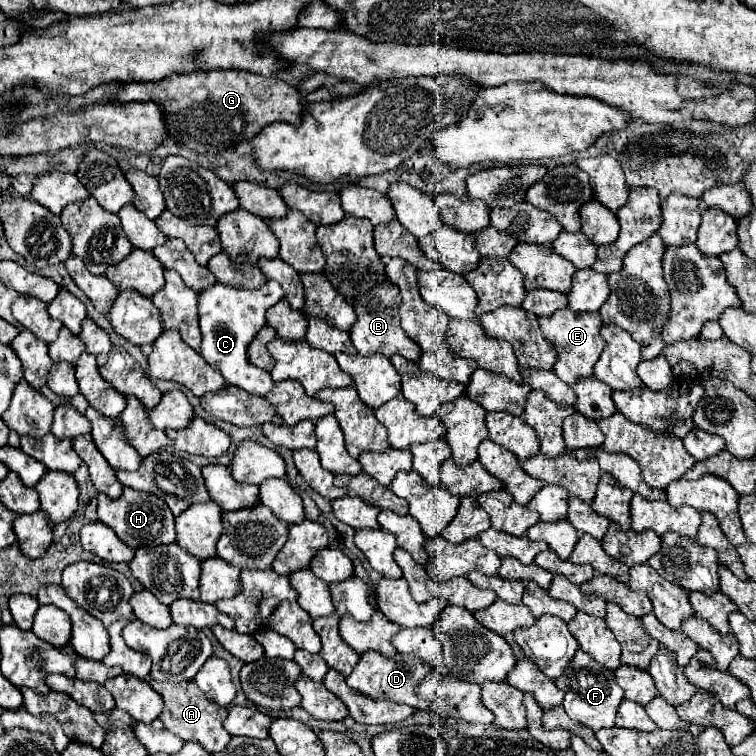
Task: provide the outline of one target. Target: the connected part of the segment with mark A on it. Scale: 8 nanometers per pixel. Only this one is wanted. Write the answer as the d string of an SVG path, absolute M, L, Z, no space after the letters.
M152 676L146 678L146 682L164 698L164 710L158 720L162 720L164 728L180 736L182 740L194 740L202 744L202 748L210 754L216 754L218 750L224 750L226 744L230 742L230 734L224 730L222 722L228 716L228 708L216 706L216 702L208 700L204 692L190 680L190 682L178 682L178 684L166 684L166 682L156 682Z

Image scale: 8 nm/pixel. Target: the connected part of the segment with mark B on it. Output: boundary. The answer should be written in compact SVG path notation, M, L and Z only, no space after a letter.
M390 282L376 284L368 294L354 300L354 310L356 310L358 320L350 330L350 340L362 356L384 354L390 358L392 354L402 354L410 362L420 360L420 348L416 346L416 342L412 342L404 334L404 330L400 326L398 306L400 306L400 290L398 290L398 286L394 286Z

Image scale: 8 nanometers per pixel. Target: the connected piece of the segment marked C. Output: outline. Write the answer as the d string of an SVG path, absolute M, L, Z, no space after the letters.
M216 282L212 288L200 292L198 312L200 312L200 330L202 330L202 356L206 362L220 370L224 380L232 386L246 390L252 396L264 398L272 390L270 372L264 372L248 362L246 348L252 338L266 326L266 310L278 304L284 298L284 290L278 282L266 282L260 290L238 290L226 284Z

